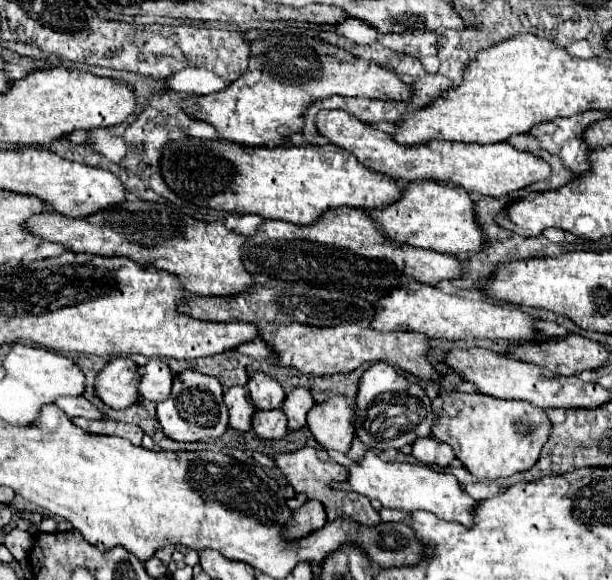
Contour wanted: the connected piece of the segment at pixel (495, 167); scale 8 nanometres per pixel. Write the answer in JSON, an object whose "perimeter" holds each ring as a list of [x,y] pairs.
{"perimeter":[[[332,109],[320,111],[316,117],[316,125],[320,135],[328,137],[330,143],[350,151],[364,163],[366,167],[390,175],[396,181],[418,181],[430,179],[440,183],[452,183],[468,189],[476,195],[504,197],[522,187],[528,187],[536,181],[546,181],[552,175],[550,163],[544,159],[516,149],[510,143],[492,143],[492,145],[470,145],[470,143],[452,143],[452,141],[436,141],[424,145],[400,145],[386,131],[374,129],[370,123],[356,119],[354,115]]]}

